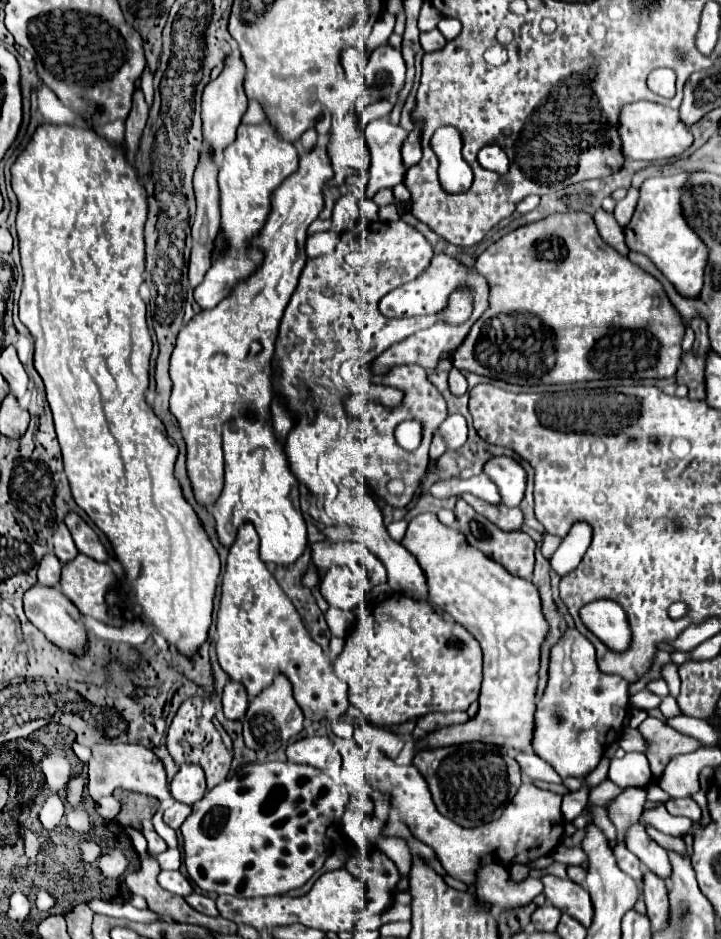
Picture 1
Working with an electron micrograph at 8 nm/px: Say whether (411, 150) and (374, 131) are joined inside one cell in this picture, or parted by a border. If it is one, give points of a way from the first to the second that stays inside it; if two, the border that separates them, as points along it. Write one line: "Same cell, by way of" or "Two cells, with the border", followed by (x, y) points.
Two cells, with the border (403, 164), (401, 156), (401, 146), (403, 145), (403, 142), (405, 141), (405, 138), (407, 137), (408, 133)

